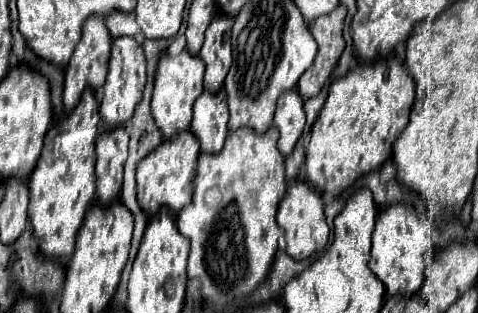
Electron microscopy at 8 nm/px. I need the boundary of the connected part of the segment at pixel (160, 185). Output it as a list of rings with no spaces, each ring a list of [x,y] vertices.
[[[181,131],[171,139],[165,139],[157,149],[143,157],[137,165],[137,199],[149,215],[155,215],[159,207],[169,207],[173,213],[183,209],[191,201],[191,177],[195,177],[195,161],[199,155],[199,141],[191,131]]]

